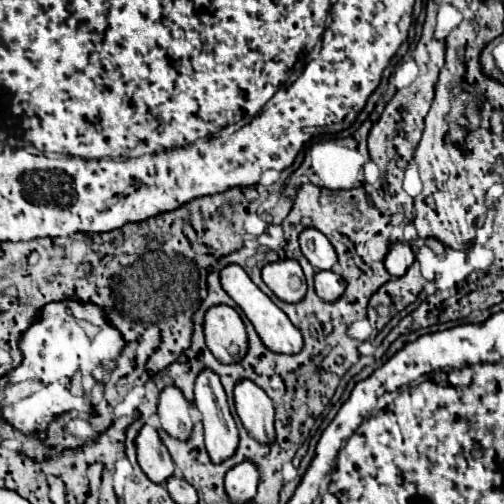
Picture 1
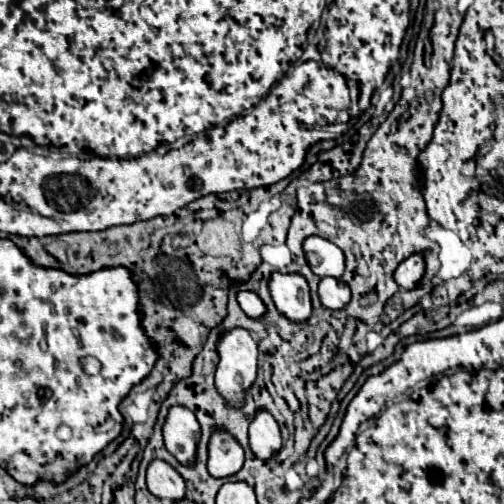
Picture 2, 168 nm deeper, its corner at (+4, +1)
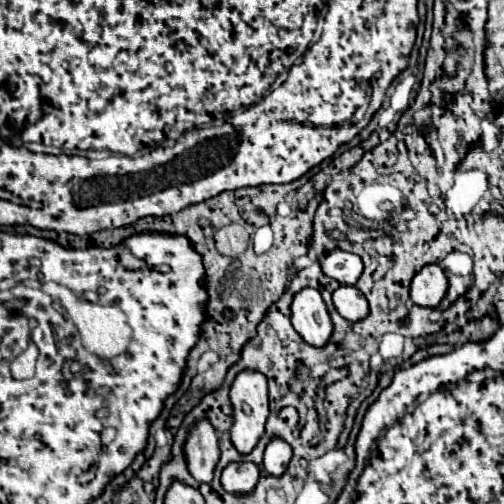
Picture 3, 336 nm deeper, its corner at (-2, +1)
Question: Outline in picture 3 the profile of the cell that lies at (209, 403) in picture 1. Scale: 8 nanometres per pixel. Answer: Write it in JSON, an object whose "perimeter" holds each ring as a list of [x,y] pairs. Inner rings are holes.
{"perimeter":[[[230,463],[222,473],[222,487],[234,495],[248,495],[254,491],[260,477],[260,469],[250,463]]]}

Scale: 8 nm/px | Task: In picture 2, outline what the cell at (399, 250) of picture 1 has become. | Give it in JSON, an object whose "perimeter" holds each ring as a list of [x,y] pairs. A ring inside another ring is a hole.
{"perimeter":[[[414,253],[414,255],[410,255],[408,259],[404,259],[404,261],[396,267],[396,271],[394,271],[394,281],[396,281],[402,289],[414,289],[422,275],[424,275],[424,259],[422,259],[422,255]]]}

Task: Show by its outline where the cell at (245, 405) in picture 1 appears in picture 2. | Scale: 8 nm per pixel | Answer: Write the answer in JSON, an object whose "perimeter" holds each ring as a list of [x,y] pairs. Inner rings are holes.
{"perimeter":[[[256,409],[252,423],[248,427],[248,435],[250,435],[250,449],[258,459],[270,459],[282,447],[278,423],[264,409]]]}

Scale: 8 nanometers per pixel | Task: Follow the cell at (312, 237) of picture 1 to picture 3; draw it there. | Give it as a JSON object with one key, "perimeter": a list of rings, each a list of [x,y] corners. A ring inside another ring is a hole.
{"perimeter":[[[340,249],[328,253],[322,261],[322,271],[328,277],[332,277],[344,285],[354,285],[360,279],[362,269],[364,269],[364,265],[362,265],[362,259],[358,255],[346,253]]]}

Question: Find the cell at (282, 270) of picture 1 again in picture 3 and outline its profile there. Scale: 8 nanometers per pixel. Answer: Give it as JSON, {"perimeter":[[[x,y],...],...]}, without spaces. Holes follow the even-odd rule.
{"perimeter":[[[302,289],[292,301],[292,325],[312,347],[326,347],[332,335],[332,319],[316,289]]]}

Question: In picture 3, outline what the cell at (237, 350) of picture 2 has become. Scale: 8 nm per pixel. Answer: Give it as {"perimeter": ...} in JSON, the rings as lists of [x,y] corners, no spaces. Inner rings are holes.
{"perimeter":[[[256,371],[238,373],[230,389],[230,399],[234,405],[234,425],[230,429],[230,437],[238,453],[248,455],[258,445],[270,415],[266,377]]]}

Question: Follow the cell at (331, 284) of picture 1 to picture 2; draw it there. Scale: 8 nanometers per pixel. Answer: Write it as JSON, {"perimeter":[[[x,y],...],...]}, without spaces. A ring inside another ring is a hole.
{"perimeter":[[[320,279],[318,295],[326,309],[342,309],[350,301],[350,287],[342,279]]]}

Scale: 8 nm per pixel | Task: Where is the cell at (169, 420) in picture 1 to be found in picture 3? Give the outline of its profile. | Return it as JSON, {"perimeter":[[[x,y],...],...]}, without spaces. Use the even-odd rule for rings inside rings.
{"perimeter":[[[206,419],[198,421],[196,427],[190,431],[184,453],[192,477],[198,483],[210,483],[214,479],[214,469],[220,461],[220,449],[216,431]]]}

